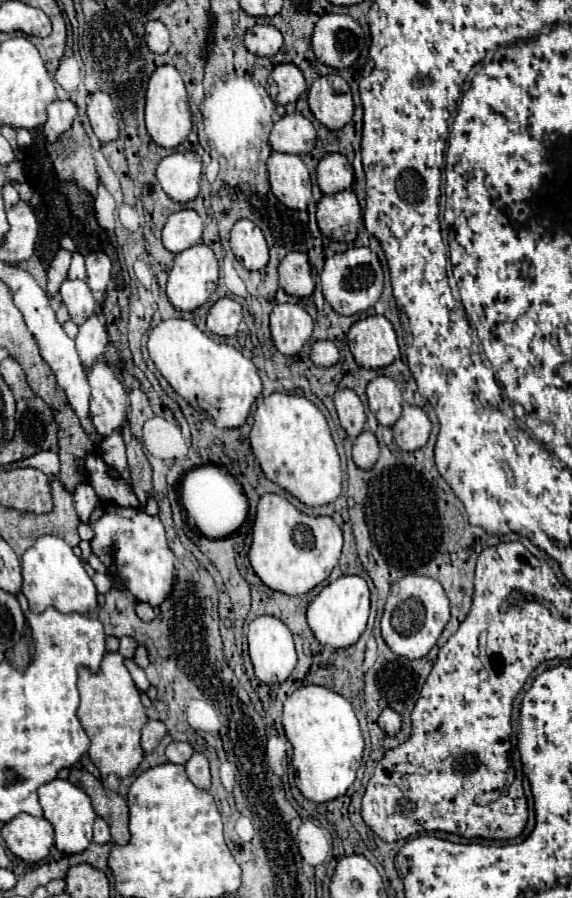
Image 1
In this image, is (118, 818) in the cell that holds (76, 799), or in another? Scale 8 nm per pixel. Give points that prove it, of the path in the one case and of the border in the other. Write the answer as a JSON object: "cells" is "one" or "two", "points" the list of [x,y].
{"cells":"two","points":[[68,780],[90,797],[97,817]]}

